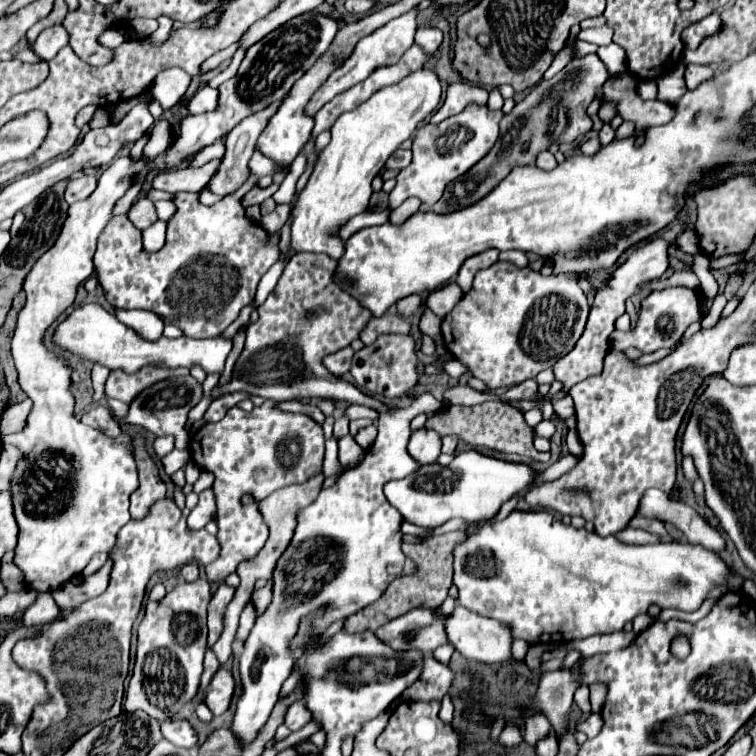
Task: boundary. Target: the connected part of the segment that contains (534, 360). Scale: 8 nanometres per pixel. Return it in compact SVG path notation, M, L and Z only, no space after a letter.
M497 261L495 265L481 269L475 275L471 291L467 291L449 315L441 323L441 335L447 351L465 365L465 369L481 379L491 391L509 389L527 379L533 379L543 369L553 367L561 357L565 357L581 337L589 315L589 303L575 277L569 275L541 275L527 267L517 267L515 263Z

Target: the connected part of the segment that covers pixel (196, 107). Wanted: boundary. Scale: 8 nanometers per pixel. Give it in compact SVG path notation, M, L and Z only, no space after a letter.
M205 85L185 103L185 107L187 107L189 113L207 113L207 111L215 109L217 95L219 95L217 89L211 89L211 87Z

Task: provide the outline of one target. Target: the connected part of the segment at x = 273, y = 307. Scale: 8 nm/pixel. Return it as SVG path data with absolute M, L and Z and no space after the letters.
M295 253L287 261L275 289L269 293L265 303L257 307L259 319L247 327L245 347L235 365L231 383L221 389L215 387L213 397L229 391L245 391L273 401L331 399L365 405L377 413L395 411L395 407L361 393L353 383L341 381L323 365L323 357L359 339L361 331L373 319L369 309L341 289L343 283L335 279L335 267L337 259L323 253Z

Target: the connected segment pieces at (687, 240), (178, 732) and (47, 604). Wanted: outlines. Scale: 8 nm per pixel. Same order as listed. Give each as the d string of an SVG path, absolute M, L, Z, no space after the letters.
M691 229L683 231L683 233L679 235L677 243L679 243L681 251L685 251L685 253L689 253L689 255L697 255L697 253L701 253L701 251L699 251L699 243L697 243L697 237L695 237L695 231L691 231Z
M163 721L161 723L161 729L163 729L163 737L167 741L171 741L173 745L179 745L179 747L185 747L185 749L191 749L191 747L197 747L197 731L191 727L189 721Z
M51 592L40 593L36 601L25 611L23 624L31 626L44 624L54 620L60 613L60 609L53 599Z

